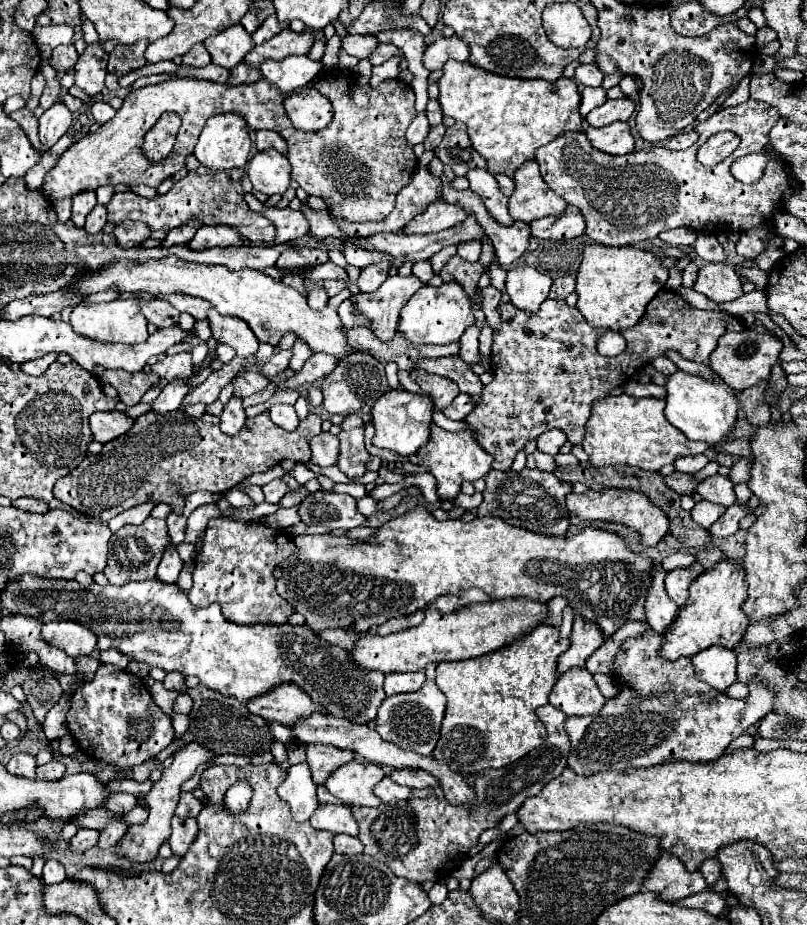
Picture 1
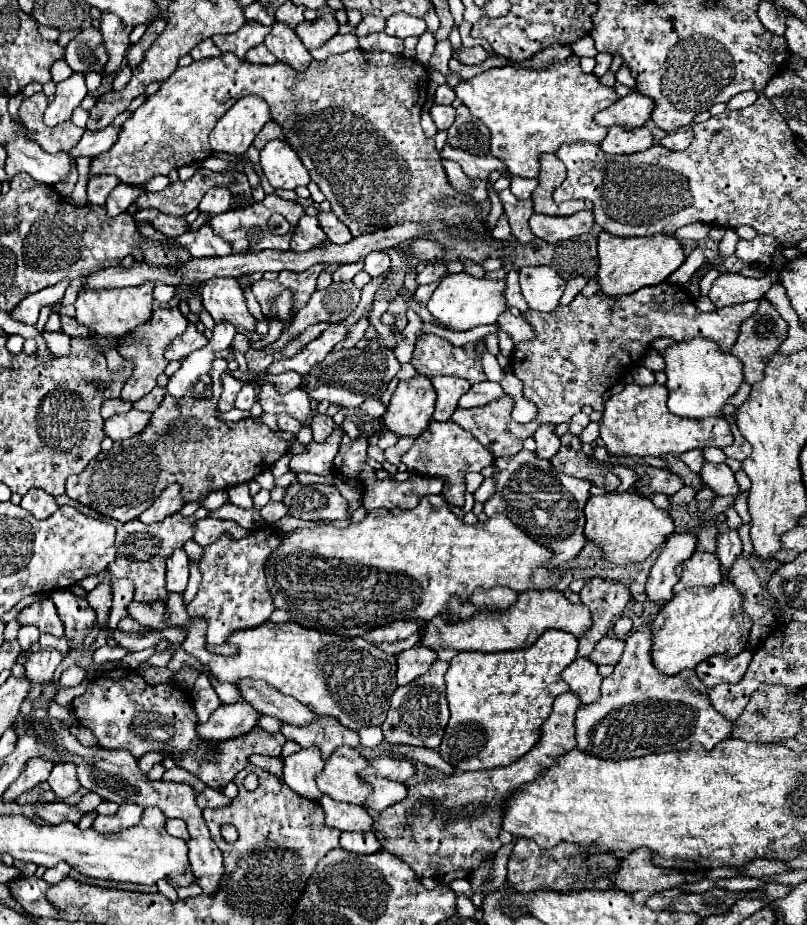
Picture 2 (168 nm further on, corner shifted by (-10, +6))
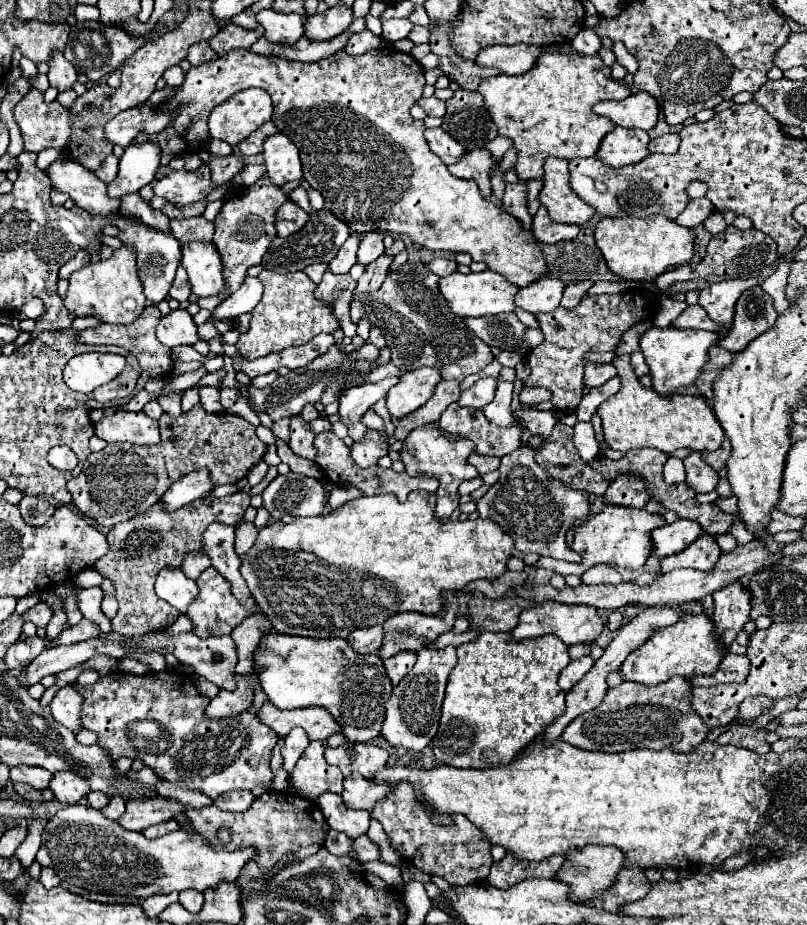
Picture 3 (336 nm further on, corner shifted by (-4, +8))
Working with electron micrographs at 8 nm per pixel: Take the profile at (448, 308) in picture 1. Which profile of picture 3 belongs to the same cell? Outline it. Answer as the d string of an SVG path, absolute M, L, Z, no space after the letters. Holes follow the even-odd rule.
M486 269L480 273L454 273L448 277L440 279L440 291L444 295L444 299L448 301L448 307L462 317L482 317L482 315L498 315L498 313L510 313L516 309L514 305L514 295L518 291L518 287L514 283L510 283L504 275Z

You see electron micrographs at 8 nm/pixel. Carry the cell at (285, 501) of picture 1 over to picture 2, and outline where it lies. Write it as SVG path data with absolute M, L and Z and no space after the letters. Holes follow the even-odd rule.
M270 501L266 507L260 509L260 515L264 521L268 523L276 523L280 517L284 517L288 513L288 505L284 505L282 501L276 503L276 501Z

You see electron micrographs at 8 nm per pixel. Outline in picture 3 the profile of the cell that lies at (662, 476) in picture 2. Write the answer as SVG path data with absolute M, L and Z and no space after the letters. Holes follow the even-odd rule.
M622 475L622 479L610 483L610 487L604 493L604 505L642 509L648 503L648 499L650 495L646 495L642 479L634 479L632 475Z

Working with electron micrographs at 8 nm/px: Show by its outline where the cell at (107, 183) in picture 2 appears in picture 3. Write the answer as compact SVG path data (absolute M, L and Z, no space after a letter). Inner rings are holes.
M110 155L104 159L104 163L98 167L98 171L94 173L100 181L104 183L112 183L114 181L114 175L118 173L118 157L116 155Z

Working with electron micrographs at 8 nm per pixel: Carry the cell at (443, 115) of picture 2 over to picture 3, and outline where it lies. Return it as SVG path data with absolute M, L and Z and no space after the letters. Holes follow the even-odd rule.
M434 95L432 97L428 97L428 99L418 99L418 105L428 113L428 115L432 115L432 117L444 117L444 113L446 113L446 105L444 105L444 101L440 101L440 99L436 99Z

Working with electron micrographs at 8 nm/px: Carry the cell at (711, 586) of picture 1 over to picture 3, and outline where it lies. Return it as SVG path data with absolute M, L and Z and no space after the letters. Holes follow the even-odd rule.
M682 615L684 621L654 631L654 635L636 651L632 651L620 667L624 681L642 685L660 685L674 675L692 679L696 675L714 675L722 661L722 647L714 639L714 625L706 615Z

